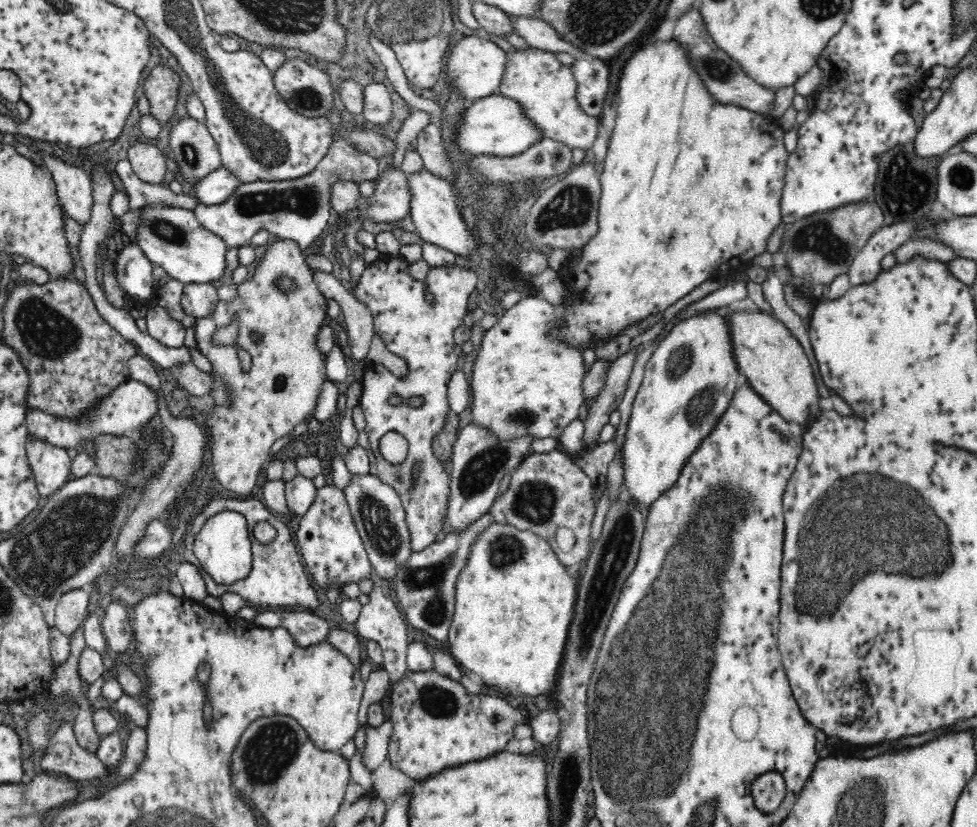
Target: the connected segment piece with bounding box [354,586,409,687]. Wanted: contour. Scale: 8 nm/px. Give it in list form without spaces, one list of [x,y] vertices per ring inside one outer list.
[[[373,586],[367,594],[368,603],[362,605],[360,616],[354,622],[355,630],[364,638],[375,640],[382,648],[383,670],[388,671],[390,676],[390,687],[404,678],[408,671],[407,649],[408,649],[408,626],[406,625],[403,612],[396,603],[393,596],[386,597],[382,594],[382,588]]]

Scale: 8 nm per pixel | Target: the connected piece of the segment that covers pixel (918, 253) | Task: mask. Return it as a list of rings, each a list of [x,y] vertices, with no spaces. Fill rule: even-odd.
[[[927,238],[910,239],[902,246],[899,246],[894,251],[894,255],[897,263],[907,263],[916,257],[924,257],[928,261],[937,259],[942,262],[949,262],[958,257],[958,254],[944,243]]]

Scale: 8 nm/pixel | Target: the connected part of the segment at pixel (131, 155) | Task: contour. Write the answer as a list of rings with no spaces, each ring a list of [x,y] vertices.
[[[134,139],[127,142],[125,149],[127,159],[140,181],[148,184],[162,184],[167,169],[166,158],[160,151],[160,146]]]

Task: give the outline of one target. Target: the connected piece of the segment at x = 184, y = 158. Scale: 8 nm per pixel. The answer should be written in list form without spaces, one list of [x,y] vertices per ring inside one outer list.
[[[190,115],[170,128],[169,147],[179,165],[182,180],[194,186],[212,170],[222,168],[220,153],[205,123]]]

